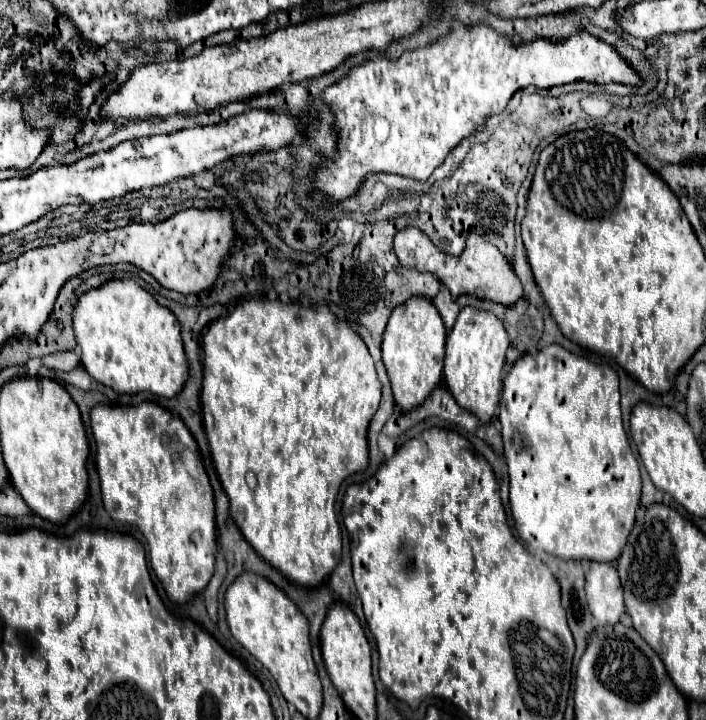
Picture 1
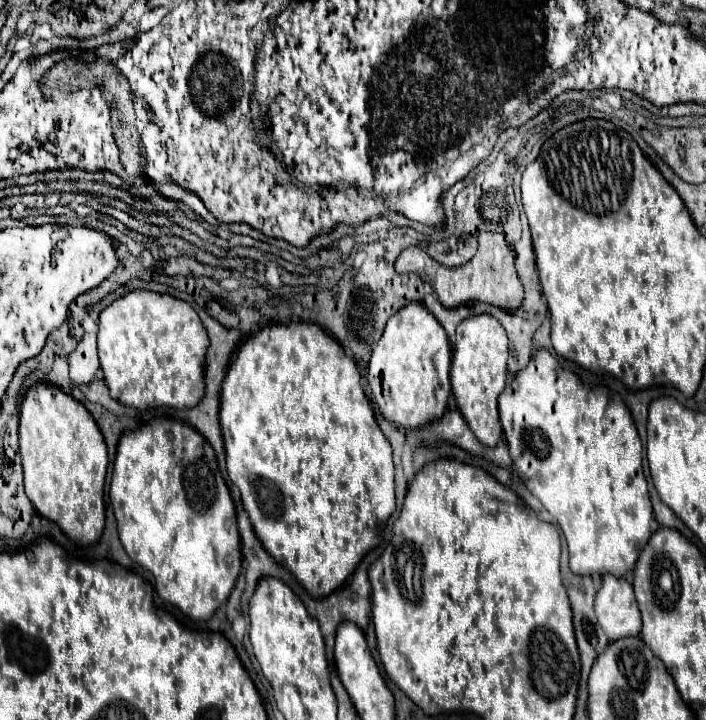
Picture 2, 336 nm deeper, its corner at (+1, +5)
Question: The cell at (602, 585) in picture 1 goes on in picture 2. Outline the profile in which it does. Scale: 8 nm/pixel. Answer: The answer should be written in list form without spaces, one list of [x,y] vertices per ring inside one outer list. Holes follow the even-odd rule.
[[[603,575],[603,585],[595,595],[595,613],[611,641],[617,637],[633,637],[641,631],[641,613],[633,585],[623,577]]]

